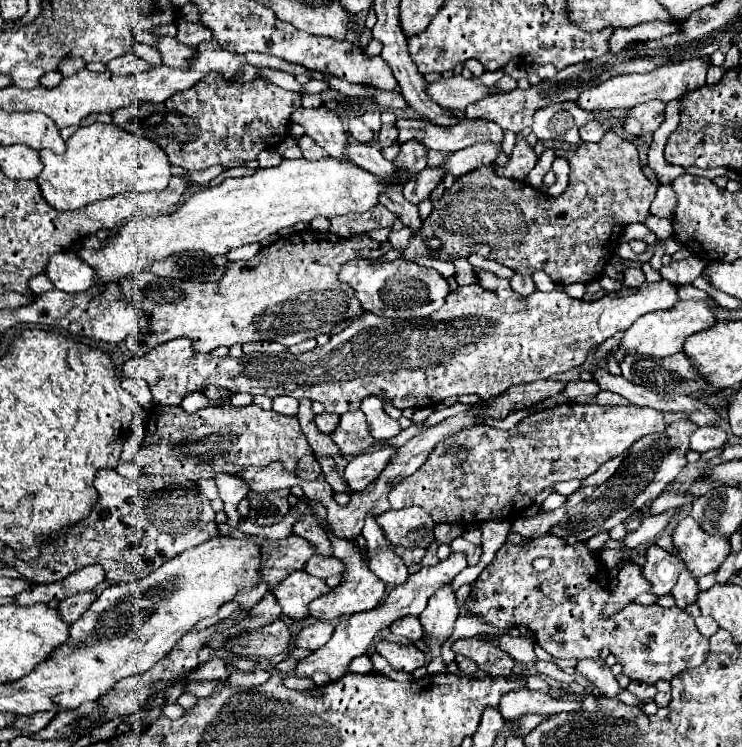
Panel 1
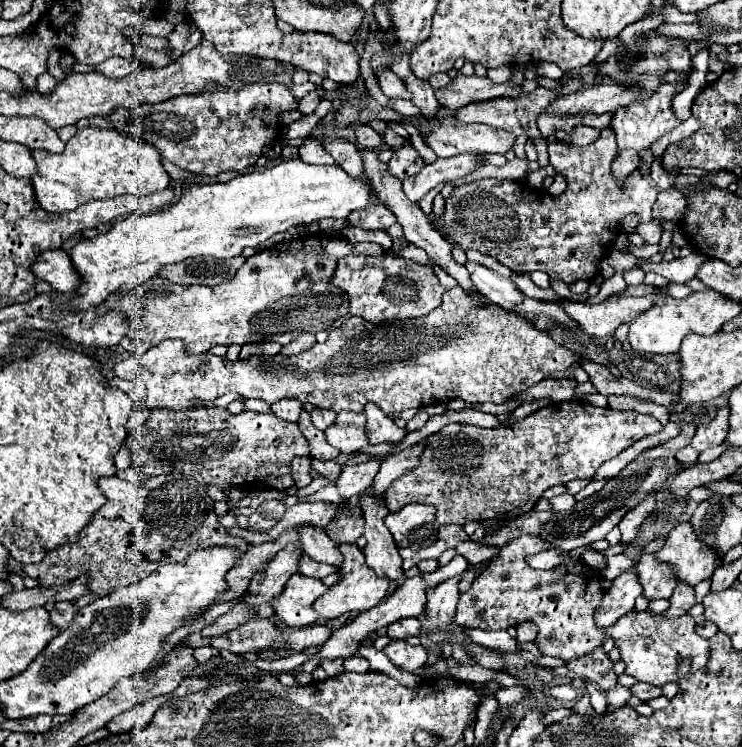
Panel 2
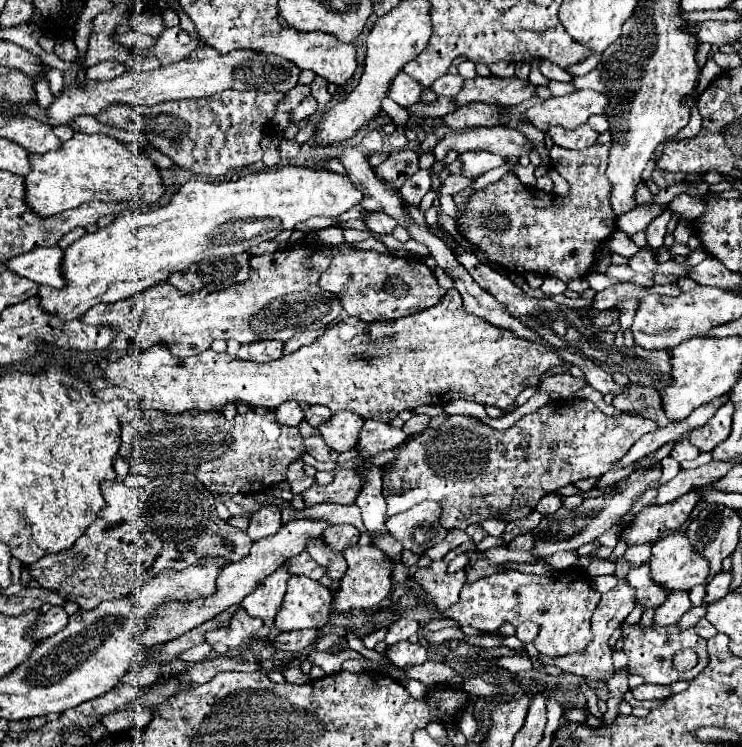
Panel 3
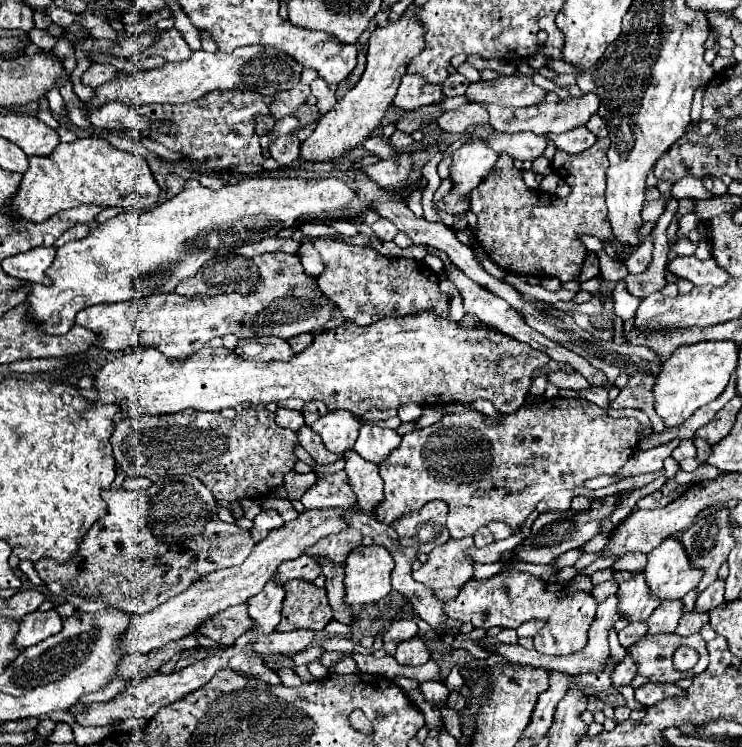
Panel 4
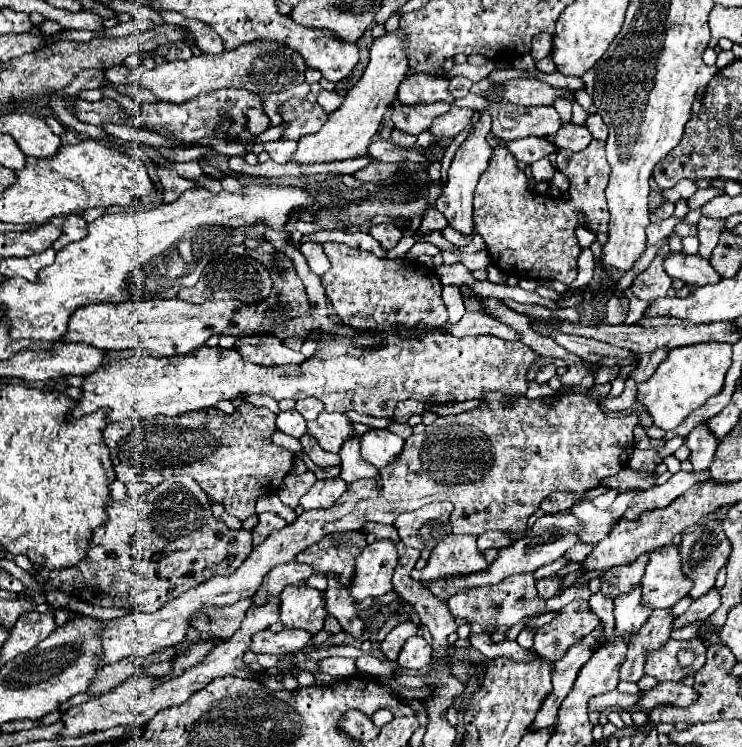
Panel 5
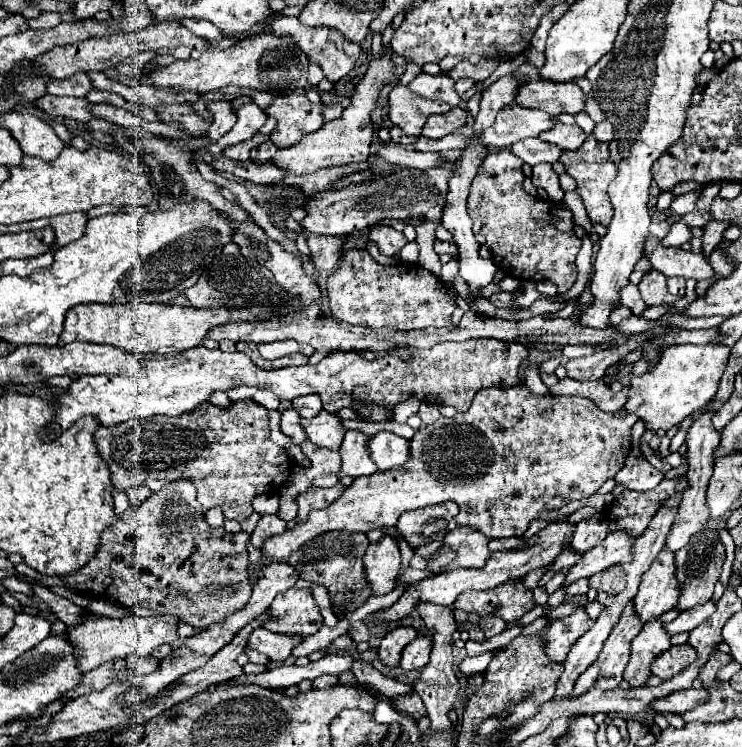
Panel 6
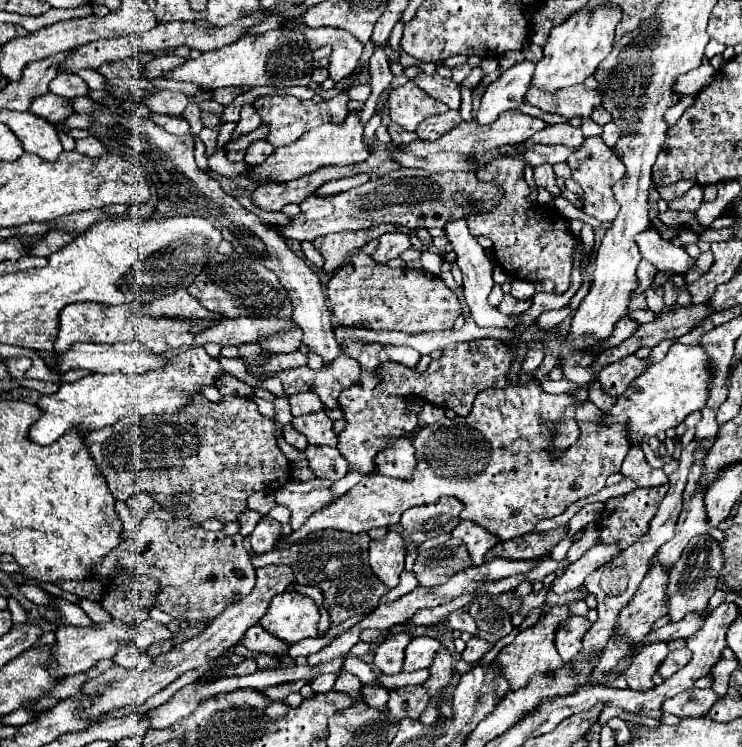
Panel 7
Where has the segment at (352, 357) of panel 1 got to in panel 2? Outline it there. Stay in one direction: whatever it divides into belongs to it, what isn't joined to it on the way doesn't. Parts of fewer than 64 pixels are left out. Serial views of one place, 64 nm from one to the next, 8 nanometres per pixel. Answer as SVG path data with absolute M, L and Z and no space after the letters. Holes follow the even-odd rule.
M460 286L444 292L442 304L430 314L408 320L384 320L372 324L360 320L358 316L348 316L348 322L334 328L326 342L316 342L310 350L298 356L274 356L268 360L248 358L248 360L228 360L226 356L214 356L204 352L192 356L184 352L180 340L162 340L142 356L130 356L114 364L114 376L130 382L140 382L146 386L146 406L148 408L168 408L186 410L194 406L204 406L226 392L236 392L244 398L260 398L266 404L274 404L282 398L296 398L318 408L328 408L334 412L354 410L364 412L368 402L376 404L386 416L400 414L408 408L424 408L430 404L448 402L462 398L466 402L494 402L504 404L522 390L532 388L550 372L562 372L578 362L578 354L556 344L550 334L538 332L524 318L506 312L496 304L476 304ZM666 292L660 294L650 294L644 298L632 298L632 296L622 296L622 298L608 298L600 304L586 304L578 300L568 300L562 302L560 306L566 310L568 316L572 316L580 328L590 334L590 336L612 336L614 330L628 322L634 320L640 312L646 312L648 306L652 306L652 300L656 296L666 296Z

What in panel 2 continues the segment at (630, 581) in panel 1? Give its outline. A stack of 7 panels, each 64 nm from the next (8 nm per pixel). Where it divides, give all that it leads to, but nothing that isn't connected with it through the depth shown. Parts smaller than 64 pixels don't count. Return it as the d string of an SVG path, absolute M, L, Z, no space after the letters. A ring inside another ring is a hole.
M636 570L622 572L612 588L604 594L600 606L594 612L594 624L598 628L610 628L618 618L634 610L634 600L640 596L640 584L636 584Z

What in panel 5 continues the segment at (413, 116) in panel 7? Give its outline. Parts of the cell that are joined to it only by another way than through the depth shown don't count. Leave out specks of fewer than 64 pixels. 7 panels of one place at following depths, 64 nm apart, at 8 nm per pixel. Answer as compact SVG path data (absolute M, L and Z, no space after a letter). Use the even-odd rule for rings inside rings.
M396 98L392 102L392 122L394 122L394 128L398 128L398 130L402 130L406 134L418 136L420 132L430 128L434 116L446 114L448 108L450 106L444 104L444 102L406 106L406 104L400 104L400 100Z

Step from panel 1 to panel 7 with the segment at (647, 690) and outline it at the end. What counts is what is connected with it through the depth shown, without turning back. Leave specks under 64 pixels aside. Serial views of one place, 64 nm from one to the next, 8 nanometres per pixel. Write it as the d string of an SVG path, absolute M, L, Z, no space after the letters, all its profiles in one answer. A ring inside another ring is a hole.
M688 688L662 704L662 710L680 718L702 718L708 716L712 704L716 704L718 694L712 688Z

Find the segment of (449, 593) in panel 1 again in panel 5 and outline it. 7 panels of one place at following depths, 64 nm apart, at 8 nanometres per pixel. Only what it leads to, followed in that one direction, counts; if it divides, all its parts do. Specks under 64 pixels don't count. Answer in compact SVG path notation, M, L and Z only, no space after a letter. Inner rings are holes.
M446 536L434 550L428 560L428 566L422 570L412 570L412 578L418 582L438 580L440 576L464 574L484 570L488 566L482 550L476 546L476 536Z

